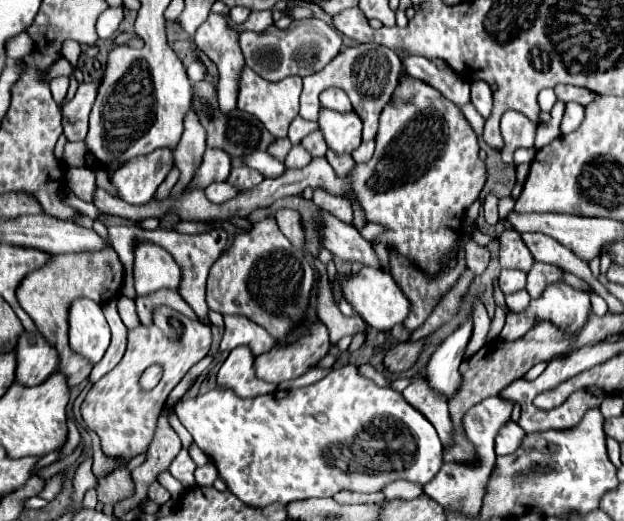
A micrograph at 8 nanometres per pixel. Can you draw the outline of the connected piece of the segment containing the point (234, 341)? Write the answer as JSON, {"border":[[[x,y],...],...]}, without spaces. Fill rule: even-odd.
{"border":[[[225,315],[225,335],[221,347],[233,349],[239,345],[249,345],[253,355],[269,351],[275,343],[273,337],[255,321],[249,321],[241,315]]]}

